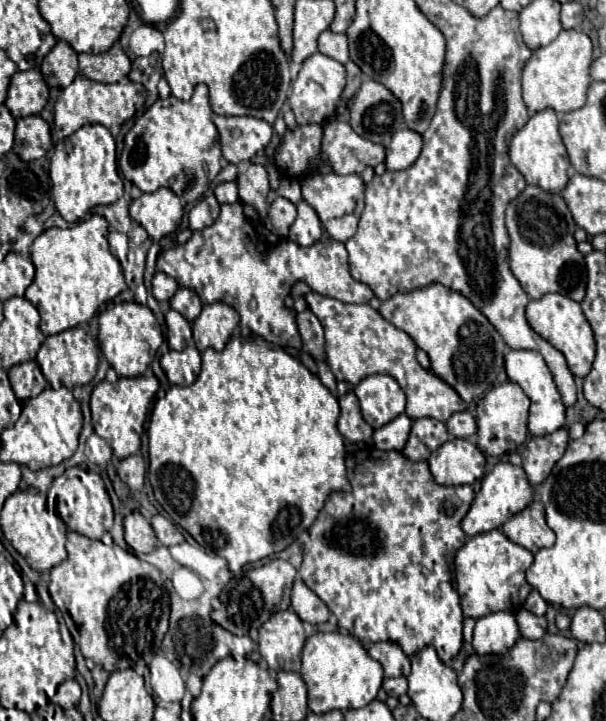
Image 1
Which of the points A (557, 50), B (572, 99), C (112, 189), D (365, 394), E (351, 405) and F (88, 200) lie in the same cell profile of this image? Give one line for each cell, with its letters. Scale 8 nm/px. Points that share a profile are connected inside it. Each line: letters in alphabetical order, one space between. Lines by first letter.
A B
C F
D
E

